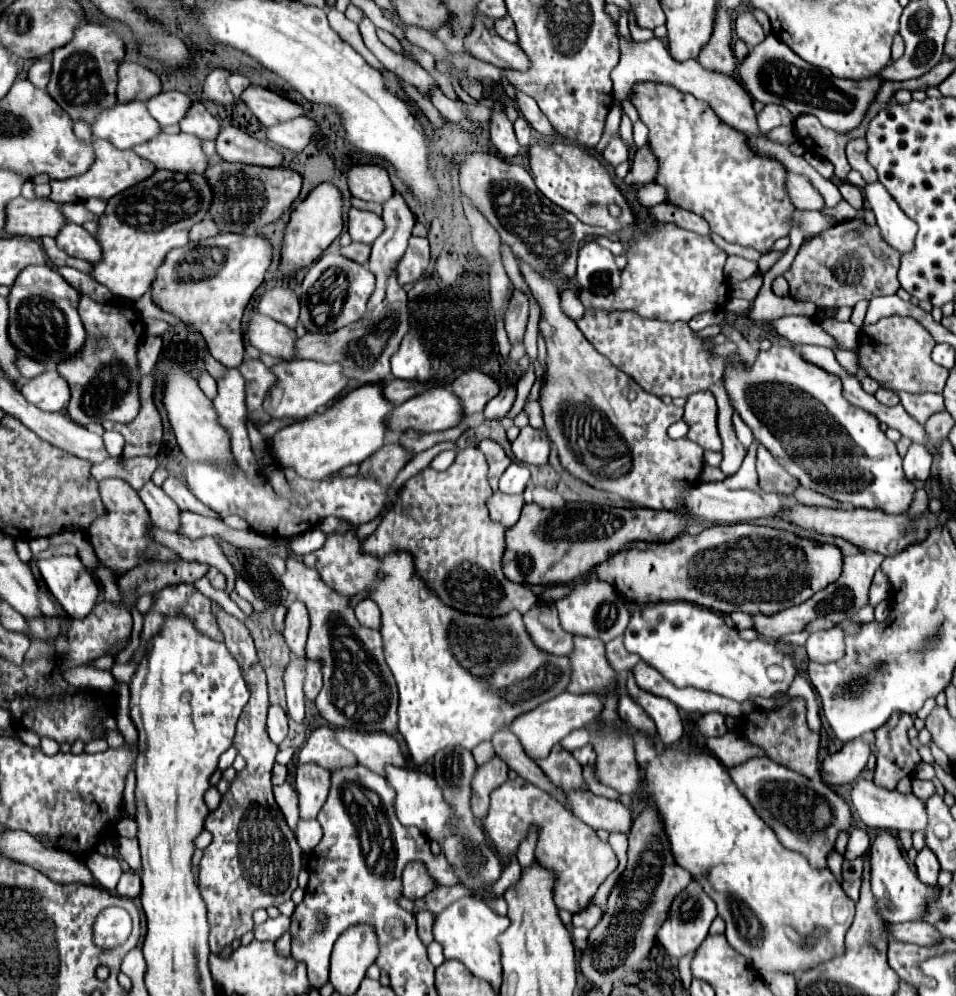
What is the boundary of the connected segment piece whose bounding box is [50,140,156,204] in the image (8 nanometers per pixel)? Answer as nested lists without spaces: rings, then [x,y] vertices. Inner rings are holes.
[[[94,140],[94,152],[96,152],[96,162],[92,164],[92,168],[84,174],[84,176],[74,176],[68,180],[52,180],[52,194],[50,200],[54,202],[80,202],[80,200],[88,200],[92,196],[96,198],[112,198],[118,192],[142,182],[144,178],[154,174],[154,164],[150,164],[148,160],[136,156],[132,150],[118,150],[114,148],[108,140]]]

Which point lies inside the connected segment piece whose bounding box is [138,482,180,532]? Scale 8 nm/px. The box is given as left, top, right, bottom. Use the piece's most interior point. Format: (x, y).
(164, 513)

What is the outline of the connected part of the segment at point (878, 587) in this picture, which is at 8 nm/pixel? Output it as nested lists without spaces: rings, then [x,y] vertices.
[[[878,570],[876,576],[874,576],[874,580],[872,580],[870,592],[868,592],[868,604],[870,606],[878,606],[880,602],[884,602],[890,596],[890,592],[892,592],[892,588],[890,588],[888,578],[884,576],[882,570]]]

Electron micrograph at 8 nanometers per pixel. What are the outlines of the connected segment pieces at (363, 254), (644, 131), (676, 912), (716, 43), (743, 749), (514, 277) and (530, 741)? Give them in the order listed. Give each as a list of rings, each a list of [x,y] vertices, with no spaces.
[[[352,242],[350,246],[344,246],[338,250],[340,254],[344,254],[348,260],[354,260],[358,264],[368,264],[368,256],[370,256],[370,246],[368,244],[358,244]]]
[[[634,122],[634,144],[640,148],[648,142],[648,128],[644,122]]]
[[[690,882],[688,888],[684,888],[684,892],[680,892],[680,896],[676,896],[676,900],[672,902],[668,918],[658,932],[658,942],[664,946],[670,958],[680,960],[682,956],[688,956],[698,950],[702,940],[708,936],[708,928],[714,918],[716,918],[716,904],[708,896],[704,896],[702,888],[696,882]]]
[[[718,8],[716,14],[716,24],[714,24],[714,32],[712,38],[708,40],[708,44],[702,48],[698,62],[712,72],[720,72],[726,76],[732,76],[738,62],[732,54],[732,34],[730,34],[730,16],[726,12],[726,8]]]
[[[728,732],[718,738],[708,738],[706,746],[722,764],[726,764],[726,768],[742,764],[744,760],[748,760],[752,756],[764,756],[764,752],[760,752],[760,748],[746,744],[746,740],[734,732]]]
[[[504,242],[500,244],[500,254],[502,254],[502,264],[504,264],[504,268],[506,268],[506,274],[508,274],[508,278],[514,282],[516,290],[522,290],[522,292],[530,294],[528,286],[524,284],[524,280],[522,280],[522,276],[520,276],[520,272],[518,272],[518,260],[516,260],[516,256],[512,254],[512,250],[508,250],[508,246],[506,246]]]
[[[562,692],[556,698],[540,704],[538,708],[534,708],[534,710],[518,716],[510,724],[510,730],[518,736],[518,740],[524,746],[524,750],[528,752],[528,756],[536,760],[536,758],[548,756],[550,748],[556,742],[560,742],[562,738],[566,738],[570,732],[590,726],[600,716],[602,710],[604,710],[604,702],[594,692],[592,694],[570,694],[570,692]]]

